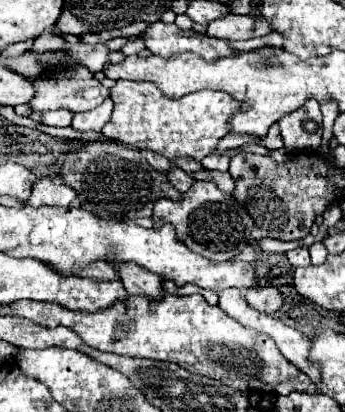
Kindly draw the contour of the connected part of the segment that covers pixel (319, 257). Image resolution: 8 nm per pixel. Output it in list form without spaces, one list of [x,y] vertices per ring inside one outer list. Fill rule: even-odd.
[[[315,242],[309,246],[309,252],[311,252],[311,260],[313,264],[323,264],[323,260],[327,258],[327,250],[323,246],[323,242]]]

